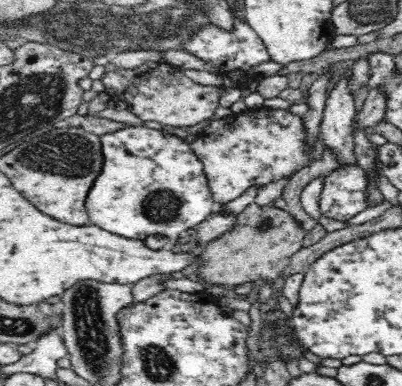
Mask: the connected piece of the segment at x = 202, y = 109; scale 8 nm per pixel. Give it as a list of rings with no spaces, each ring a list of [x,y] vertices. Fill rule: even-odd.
[[[163,58],[146,60],[135,68],[119,68],[105,73],[99,78],[110,103],[125,103],[130,112],[141,120],[155,120],[169,126],[193,126],[207,120],[219,108],[221,90],[217,85],[203,85],[193,81],[183,73],[183,69],[169,65]]]

